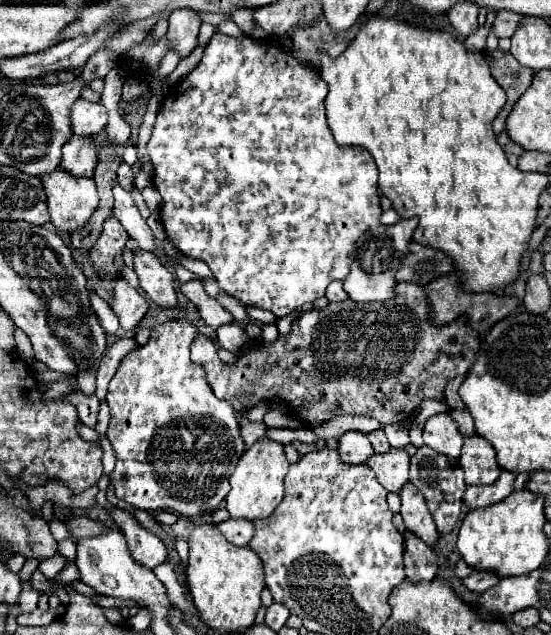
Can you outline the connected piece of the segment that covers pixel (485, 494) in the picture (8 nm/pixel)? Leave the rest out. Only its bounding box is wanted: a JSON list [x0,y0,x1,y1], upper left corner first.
[463,471,515,509]

